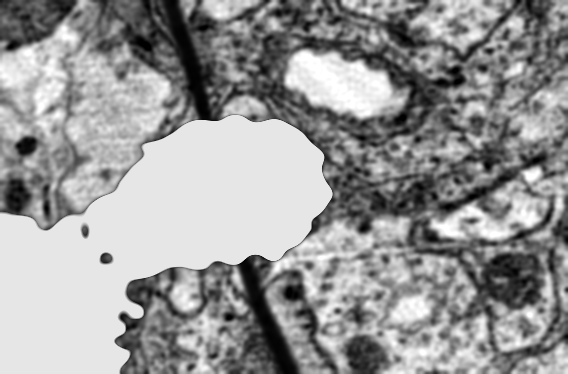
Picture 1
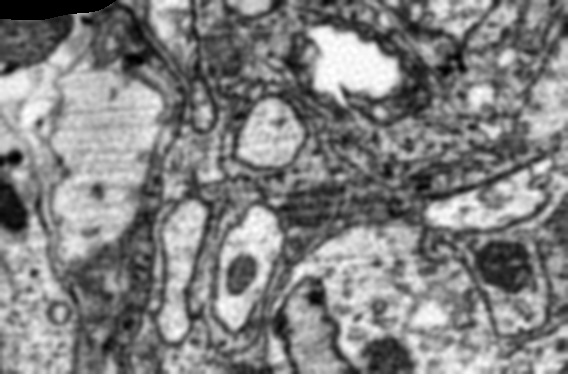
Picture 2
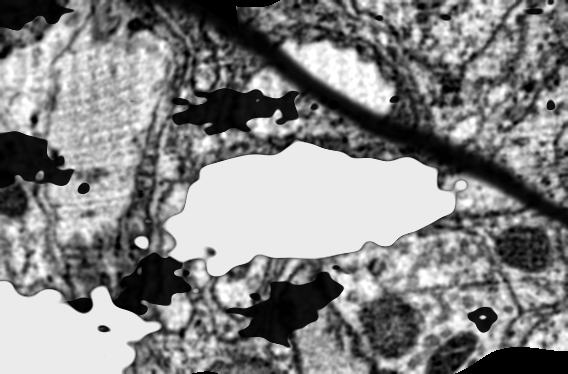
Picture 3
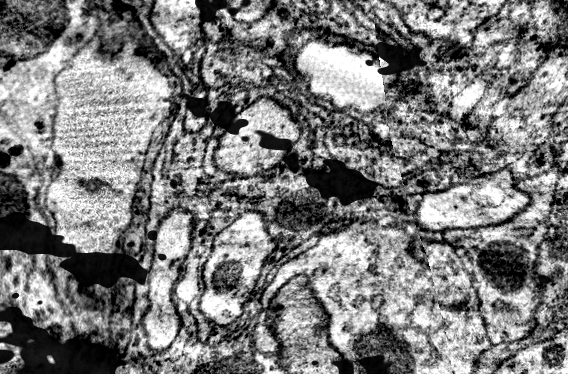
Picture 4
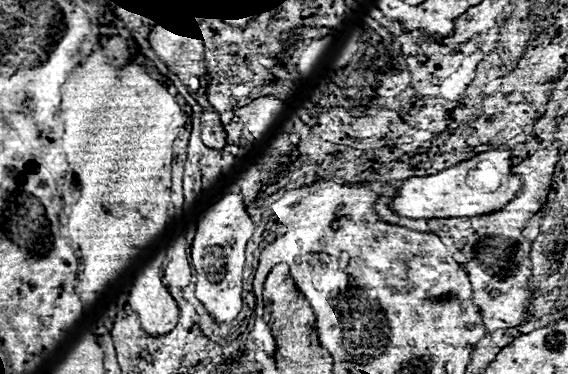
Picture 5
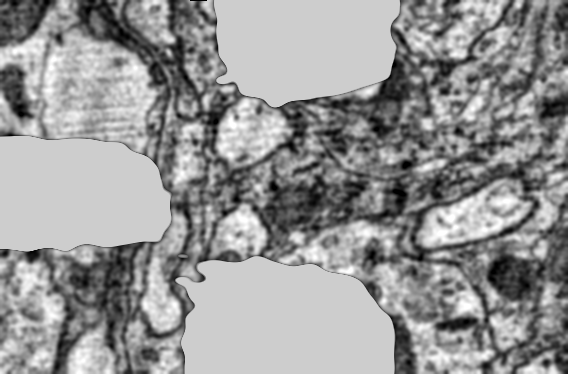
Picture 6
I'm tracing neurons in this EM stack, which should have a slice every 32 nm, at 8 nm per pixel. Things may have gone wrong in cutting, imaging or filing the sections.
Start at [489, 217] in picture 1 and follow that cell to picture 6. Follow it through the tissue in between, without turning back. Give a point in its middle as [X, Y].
[502, 204]

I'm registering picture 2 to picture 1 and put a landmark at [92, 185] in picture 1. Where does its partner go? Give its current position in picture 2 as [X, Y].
[85, 201]

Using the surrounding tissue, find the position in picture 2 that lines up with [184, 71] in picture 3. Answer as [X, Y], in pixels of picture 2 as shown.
[183, 109]

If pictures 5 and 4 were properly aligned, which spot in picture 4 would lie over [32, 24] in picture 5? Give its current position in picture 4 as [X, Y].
[33, 15]

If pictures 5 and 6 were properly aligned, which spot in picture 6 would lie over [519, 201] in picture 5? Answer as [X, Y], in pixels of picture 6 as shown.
[534, 222]

